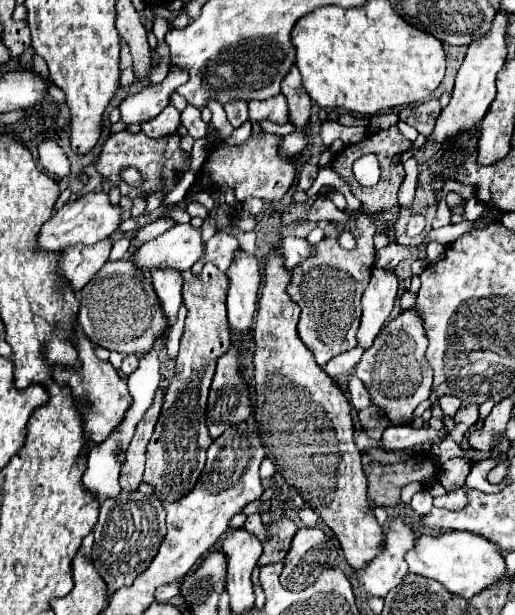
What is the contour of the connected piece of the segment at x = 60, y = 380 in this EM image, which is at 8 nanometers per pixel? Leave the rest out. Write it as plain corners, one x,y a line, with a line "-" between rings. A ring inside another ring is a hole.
74,327
72,343
78,351
80,369
66,367
66,365
54,365
52,379
62,387
70,387
72,397
78,403
78,409
82,409
80,413
84,417
86,429
90,431
90,439
94,443
102,443
110,435
110,429
114,429
114,425
118,425
118,421
122,421
122,413
126,411
126,405
130,405
130,397
126,397
126,381
118,375
118,371
112,367
110,361
102,361
96,357
94,345
82,333
80,327

